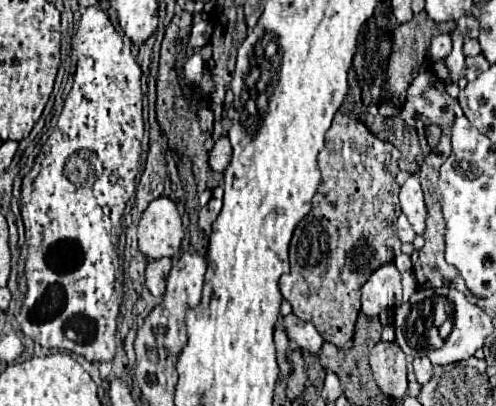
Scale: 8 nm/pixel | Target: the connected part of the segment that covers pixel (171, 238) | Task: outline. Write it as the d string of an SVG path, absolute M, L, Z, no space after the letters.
M162 196L150 202L138 224L138 248L146 258L174 258L178 256L184 238L182 220L176 204Z

